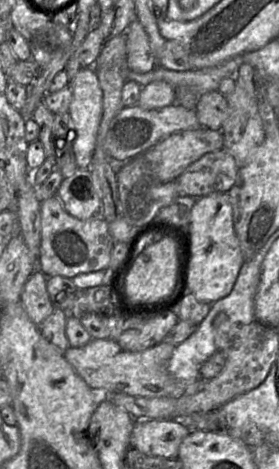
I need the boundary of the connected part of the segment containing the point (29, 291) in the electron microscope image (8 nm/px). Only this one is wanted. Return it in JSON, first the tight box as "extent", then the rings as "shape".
{"extent":[21,268,53,326],"shape":[[[36,268],[24,285],[21,303],[29,318],[38,326],[53,312],[47,290],[47,276]]]}

